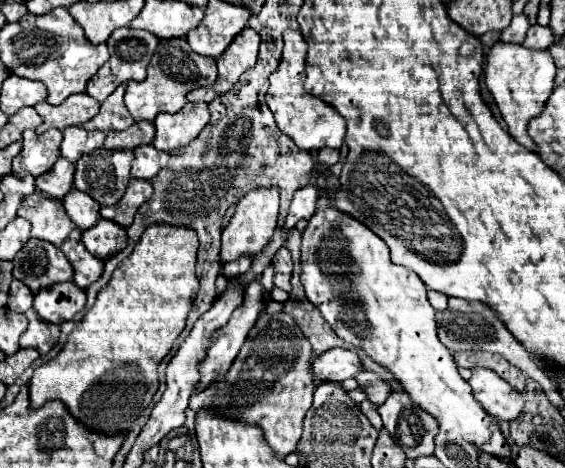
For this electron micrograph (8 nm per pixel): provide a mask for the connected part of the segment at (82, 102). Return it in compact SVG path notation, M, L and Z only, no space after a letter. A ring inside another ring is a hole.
M82 92L82 94L72 94L60 106L40 102L34 108L44 118L44 122L36 128L36 132L42 134L48 128L62 130L62 128L68 128L68 126L82 126L84 122L92 120L100 112L100 102L90 98L86 92Z

